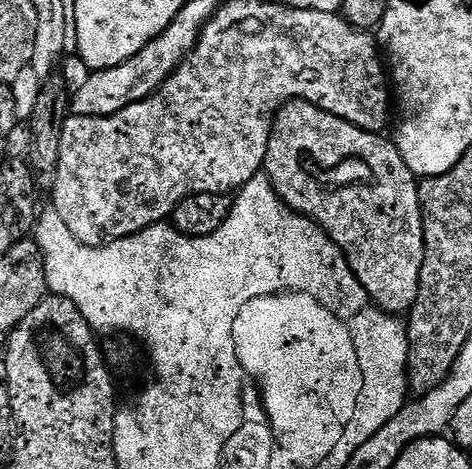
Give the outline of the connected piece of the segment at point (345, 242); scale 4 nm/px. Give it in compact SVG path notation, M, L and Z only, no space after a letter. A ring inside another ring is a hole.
M288 101L277 111L272 124L272 134L268 140L263 172L267 173L274 191L282 198L284 204L289 205L292 210L303 217L315 221L320 228L328 232L328 238L342 250L358 283L362 283L362 287L368 293L368 298L375 303L376 308L389 315L404 315L411 310L420 290L420 276L424 262L424 220L420 210L420 181L412 174L410 167L406 167L395 140L388 138L387 141L386 138L384 133L371 133L354 123L346 123L346 119L338 119L338 115L330 115L330 111L322 111L322 107L309 101Z

